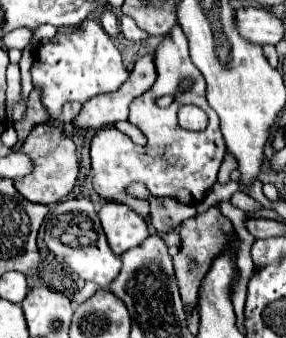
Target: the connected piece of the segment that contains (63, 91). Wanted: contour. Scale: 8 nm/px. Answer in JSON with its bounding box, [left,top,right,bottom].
[32,17,128,121]

